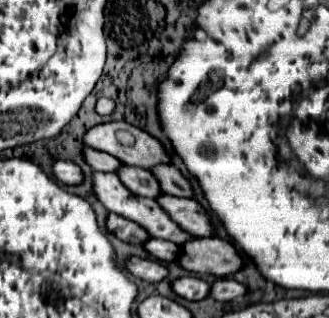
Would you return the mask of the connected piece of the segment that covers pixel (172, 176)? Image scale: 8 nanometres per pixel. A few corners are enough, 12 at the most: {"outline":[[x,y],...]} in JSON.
{"outline":[[171,165],[149,171],[163,193],[175,197],[193,195],[191,181]]}

